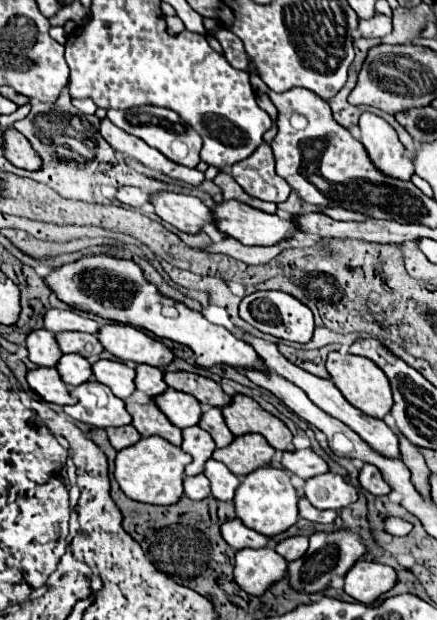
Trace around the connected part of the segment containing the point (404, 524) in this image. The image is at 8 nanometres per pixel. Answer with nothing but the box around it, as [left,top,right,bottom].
[384,517,412,535]

